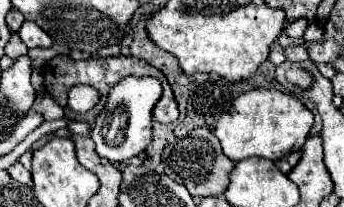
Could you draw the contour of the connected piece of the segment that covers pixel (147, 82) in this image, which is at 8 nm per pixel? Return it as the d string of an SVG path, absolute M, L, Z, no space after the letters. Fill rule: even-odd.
M128 76L120 80L106 98L106 106L98 114L92 128L92 140L96 144L98 156L110 162L124 162L132 156L138 156L152 140L152 108L156 106L160 96L162 86L156 78Z

